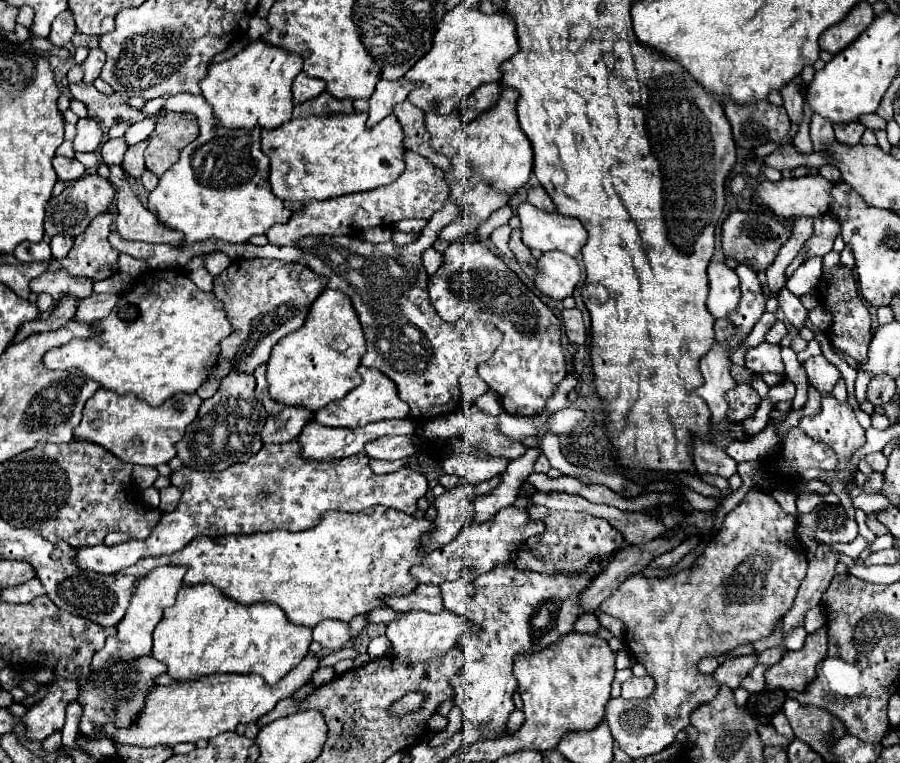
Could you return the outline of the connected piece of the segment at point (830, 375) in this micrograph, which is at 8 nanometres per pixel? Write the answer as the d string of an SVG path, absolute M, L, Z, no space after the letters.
M823 355L819 357L811 357L803 363L805 371L807 371L807 377L809 377L809 383L819 391L819 393L829 393L837 379L839 379L839 371L835 365L831 365Z

